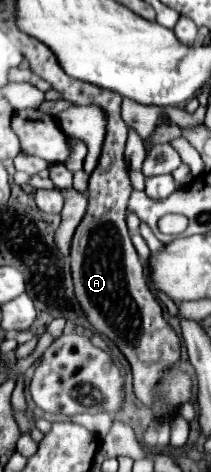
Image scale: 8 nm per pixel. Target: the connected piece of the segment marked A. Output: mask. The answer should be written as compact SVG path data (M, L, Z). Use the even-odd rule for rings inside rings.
M22 34L20 44L32 72L46 80L60 94L60 100L66 100L72 106L92 104L102 108L106 114L106 138L102 154L98 158L98 166L90 174L88 184L88 210L72 238L72 278L76 298L90 324L100 334L114 340L122 354L128 358L134 374L134 394L142 404L148 404L148 400L152 400L152 388L156 388L156 380L160 380L160 372L164 372L168 364L176 364L180 360L180 338L164 320L162 306L148 288L144 268L126 228L126 204L132 192L132 184L128 178L128 168L124 168L124 144L128 138L128 126L120 118L122 96L116 96L116 92L104 92L104 88L92 88L92 84L84 84L80 80L72 80L62 72L62 66L58 64L54 52L40 40Z

